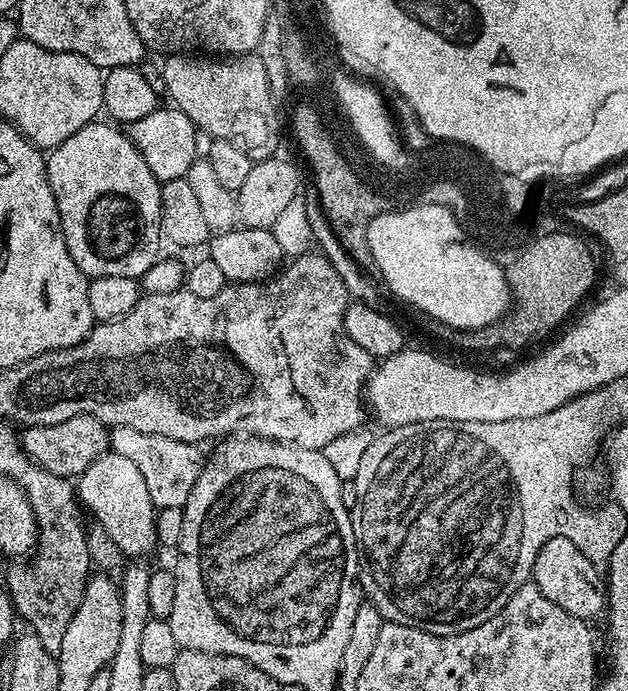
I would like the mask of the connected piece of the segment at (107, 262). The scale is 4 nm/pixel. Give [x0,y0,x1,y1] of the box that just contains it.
[46,122,162,278]

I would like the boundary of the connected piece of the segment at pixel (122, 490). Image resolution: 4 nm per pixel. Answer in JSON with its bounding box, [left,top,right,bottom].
[78,451,157,558]

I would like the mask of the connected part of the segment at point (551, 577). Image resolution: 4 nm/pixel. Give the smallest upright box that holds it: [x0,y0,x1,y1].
[530,538,605,622]

